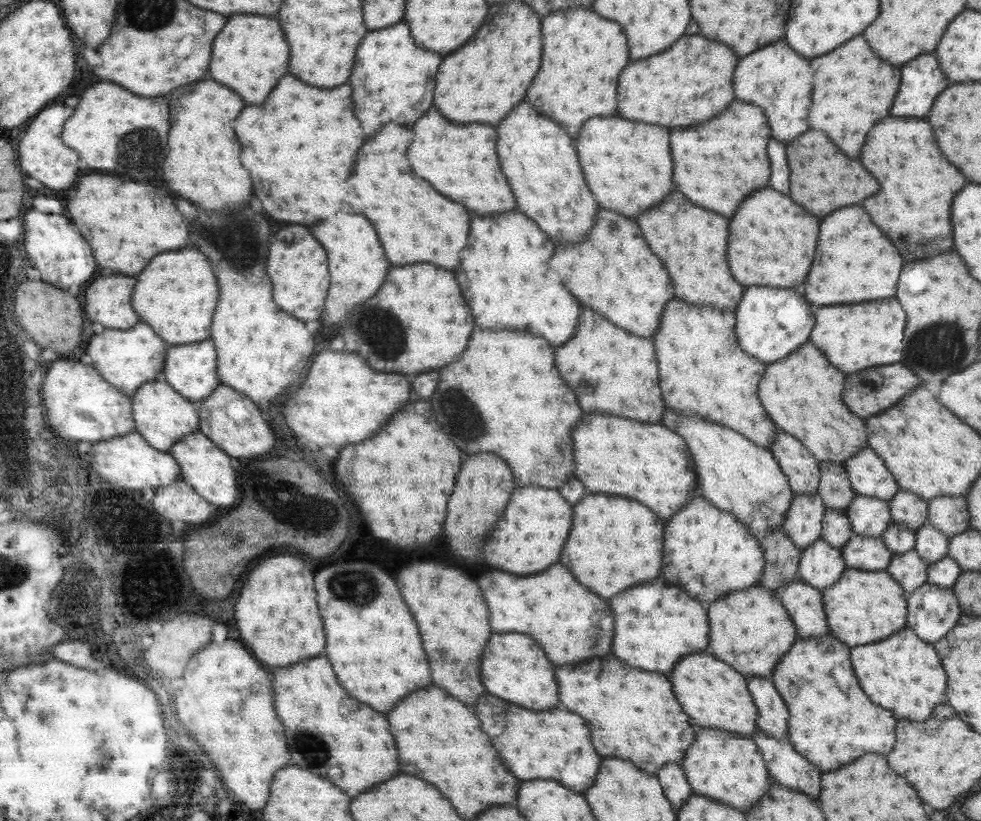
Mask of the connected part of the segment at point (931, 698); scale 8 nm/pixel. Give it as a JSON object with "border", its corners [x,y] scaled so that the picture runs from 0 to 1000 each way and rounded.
{"border":[[[926,761],[901,781],[886,784],[871,789],[871,816],[875,816],[875,826],[879,826],[883,845],[887,845],[895,860],[911,865],[915,877],[942,879],[950,870],[952,860],[960,857],[964,843],[964,819],[952,786],[939,778]]]}

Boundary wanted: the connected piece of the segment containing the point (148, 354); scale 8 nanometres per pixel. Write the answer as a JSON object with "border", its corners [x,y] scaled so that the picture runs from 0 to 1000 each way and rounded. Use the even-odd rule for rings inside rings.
{"border":[[[141,395],[134,402],[108,401],[106,407],[97,407],[90,421],[91,437],[99,451],[117,471],[133,482],[139,479],[143,470],[164,462],[168,448],[169,429],[171,429],[171,420],[168,414],[165,414],[151,395]]]}

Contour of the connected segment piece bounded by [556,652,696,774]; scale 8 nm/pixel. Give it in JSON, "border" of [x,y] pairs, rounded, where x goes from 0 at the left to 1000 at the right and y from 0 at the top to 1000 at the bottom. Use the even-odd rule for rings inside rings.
{"border":[[[624,797],[589,811],[567,812],[568,831],[573,831],[573,857],[601,879],[610,918],[638,923],[652,938],[669,943],[675,931],[697,924],[709,901],[709,887],[705,889],[705,879],[689,855],[685,833],[677,821],[646,816]]]}

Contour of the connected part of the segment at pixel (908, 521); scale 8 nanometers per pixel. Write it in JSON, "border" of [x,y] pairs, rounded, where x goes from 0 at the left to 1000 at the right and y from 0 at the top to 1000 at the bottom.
{"border":[[[915,596],[913,604],[906,609],[907,626],[910,636],[920,638],[926,646],[934,648],[940,639],[945,637],[945,611],[940,609],[934,600]]]}

